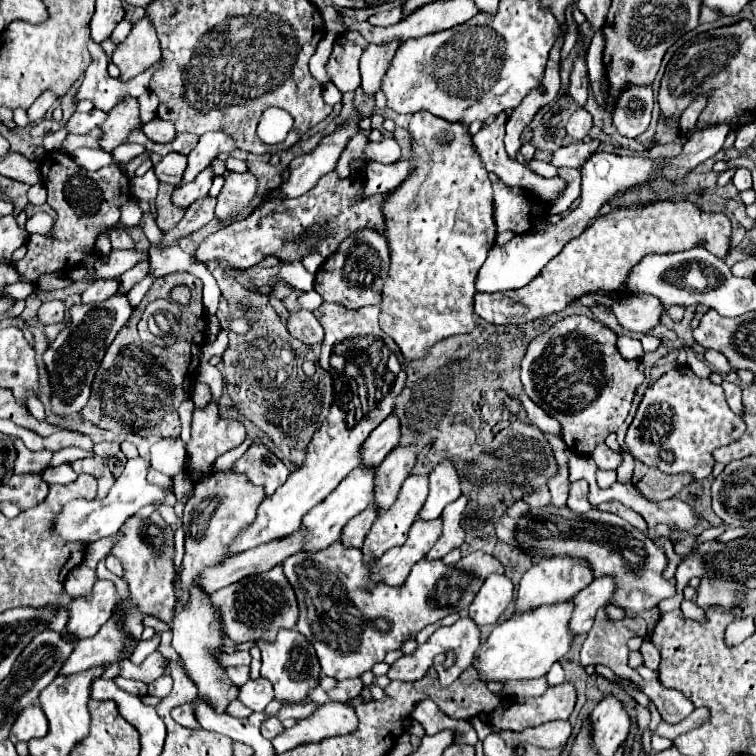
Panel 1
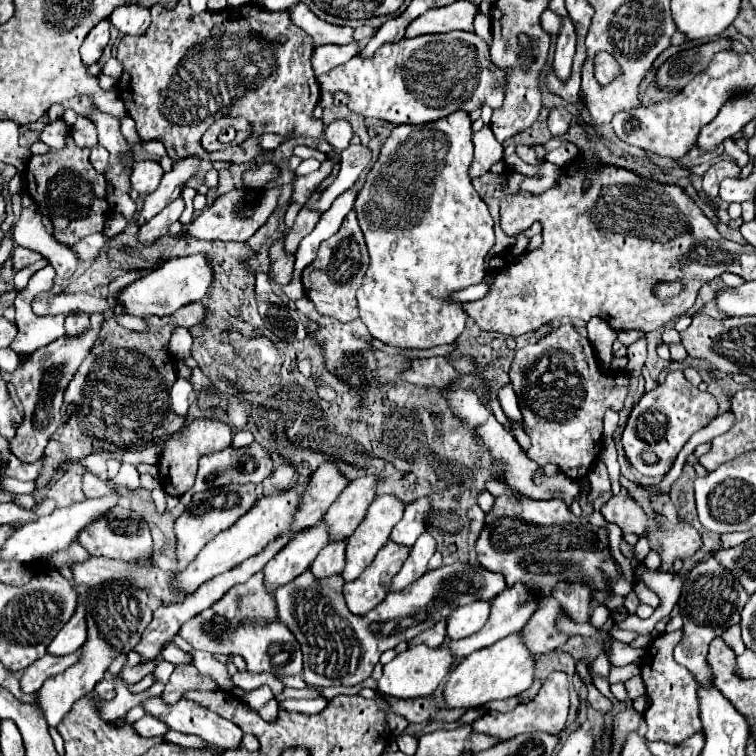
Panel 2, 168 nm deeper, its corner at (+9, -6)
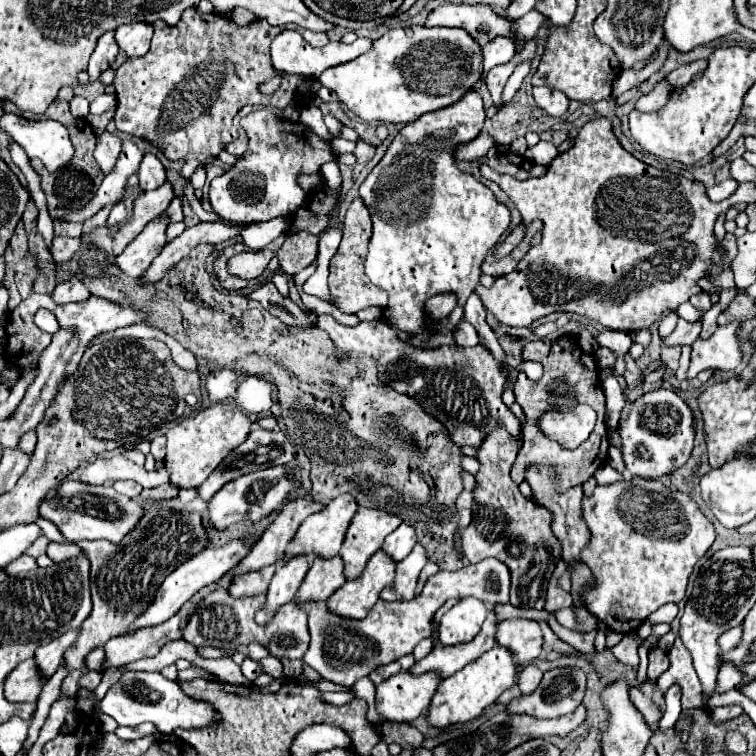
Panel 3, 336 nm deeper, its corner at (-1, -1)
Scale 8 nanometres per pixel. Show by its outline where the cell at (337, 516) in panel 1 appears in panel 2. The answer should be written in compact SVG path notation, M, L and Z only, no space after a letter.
M318 524L294 536L294 540L274 556L264 568L266 590L276 592L280 586L292 582L296 576L304 574L314 562L316 554L328 544L328 530Z

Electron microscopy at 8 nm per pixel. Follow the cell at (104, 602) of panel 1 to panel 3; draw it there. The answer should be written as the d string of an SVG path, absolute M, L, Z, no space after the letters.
M72 629L64 635L60 635L58 639L40 645L40 649L36 649L36 663L40 665L40 671L44 671L46 677L52 677L54 671L62 665L62 657L66 653L66 649L78 639L80 629Z

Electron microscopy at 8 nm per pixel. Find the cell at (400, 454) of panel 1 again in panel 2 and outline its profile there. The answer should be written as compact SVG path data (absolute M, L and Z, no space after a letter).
M364 476L346 486L342 494L338 496L338 502L326 510L326 516L322 518L322 524L328 528L330 542L340 542L356 530L356 526L362 522L370 502L376 498L376 484L378 478Z

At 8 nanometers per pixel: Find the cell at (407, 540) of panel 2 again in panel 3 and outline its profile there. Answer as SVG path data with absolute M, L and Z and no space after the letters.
M402 523L392 535L386 537L382 549L394 557L396 561L402 561L404 557L408 557L408 553L412 551L412 547L416 545L416 531L412 525Z

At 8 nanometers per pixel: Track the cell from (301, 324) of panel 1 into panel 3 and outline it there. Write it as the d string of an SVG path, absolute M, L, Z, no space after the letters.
M272 281L260 285L256 291L250 293L252 299L260 301L262 307L272 313L274 317L278 317L284 325L288 327L300 327L300 329L310 329L316 325L316 315L304 311L302 307L298 307L290 297L280 295L280 291L276 289L276 285Z

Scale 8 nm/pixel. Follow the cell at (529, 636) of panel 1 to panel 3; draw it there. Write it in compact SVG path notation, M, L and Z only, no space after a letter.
M494 647L488 653L480 655L476 661L468 663L458 673L446 677L440 681L436 695L430 703L428 721L436 727L448 727L452 723L468 723L482 715L482 709L492 705L506 689L514 687L518 683L520 665L516 661L516 655L506 647Z

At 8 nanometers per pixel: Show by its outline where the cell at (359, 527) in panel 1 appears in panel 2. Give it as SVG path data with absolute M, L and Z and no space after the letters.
M330 542L324 546L310 566L314 578L328 578L344 570L344 542Z

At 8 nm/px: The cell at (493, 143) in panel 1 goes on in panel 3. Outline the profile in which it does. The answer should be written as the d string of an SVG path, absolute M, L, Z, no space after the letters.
M480 133L480 137L476 137L474 141L456 149L456 159L458 161L476 161L476 159L486 157L490 149L498 149L498 143L494 141L494 137L490 133Z

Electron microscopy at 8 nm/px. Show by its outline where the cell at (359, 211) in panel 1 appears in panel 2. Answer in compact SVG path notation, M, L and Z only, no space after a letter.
M194 254L188 258L172 258L158 270L142 276L140 280L120 290L116 296L116 304L122 304L126 308L126 314L136 316L136 318L146 318L150 314L168 316L186 304L200 302L210 282L212 282L212 266L210 266L208 256Z

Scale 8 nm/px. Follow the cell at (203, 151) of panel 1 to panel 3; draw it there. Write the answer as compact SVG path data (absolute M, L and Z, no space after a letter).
M170 183L154 189L154 191L142 191L136 201L134 201L134 211L132 211L132 219L122 225L120 233L114 237L114 253L120 255L124 251L124 247L138 237L138 233L160 213L166 211L166 207L170 205L170 201L174 199L174 187Z

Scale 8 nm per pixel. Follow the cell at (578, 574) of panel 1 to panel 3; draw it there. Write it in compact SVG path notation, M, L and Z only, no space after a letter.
M490 609L480 633L472 641L460 645L436 645L422 661L416 661L416 665L410 671L416 675L426 671L440 671L442 677L454 675L464 665L472 663L474 659L478 659L482 653L496 645L496 631L498 631L496 611Z

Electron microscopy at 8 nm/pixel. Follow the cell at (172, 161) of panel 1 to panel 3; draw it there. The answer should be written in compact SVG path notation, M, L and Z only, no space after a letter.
M146 153L140 163L138 177L140 177L140 187L144 191L152 191L152 189L158 189L160 185L166 183L166 169L156 155Z

